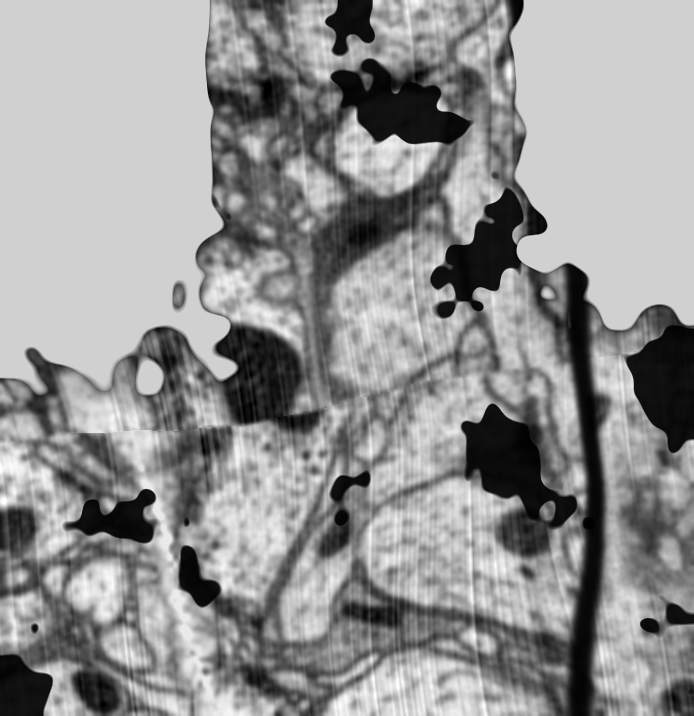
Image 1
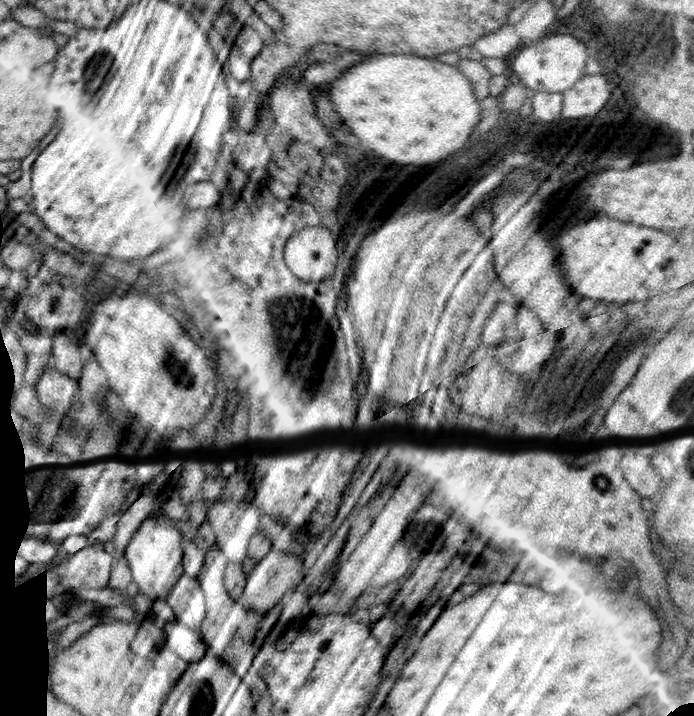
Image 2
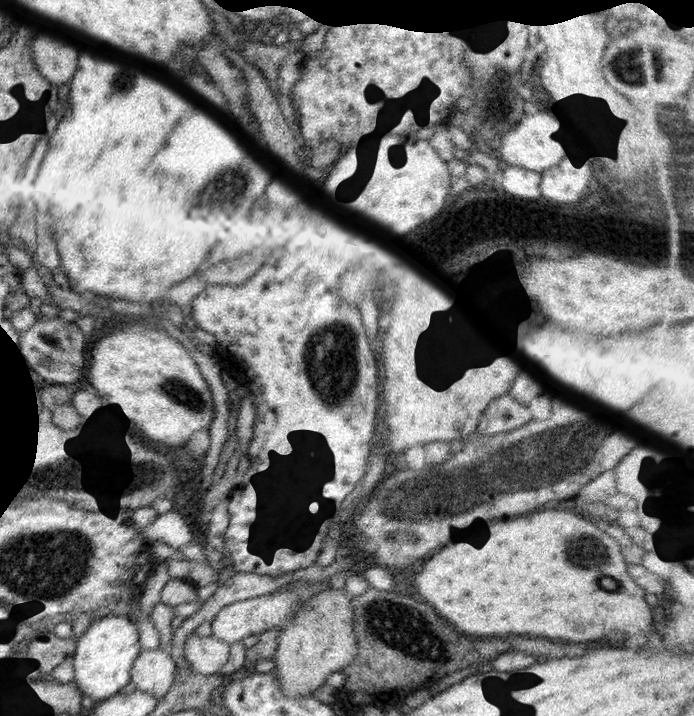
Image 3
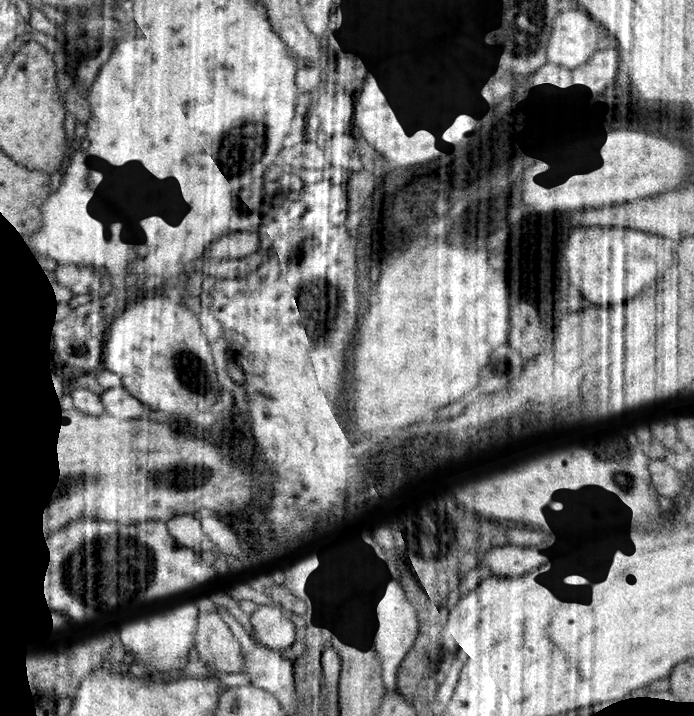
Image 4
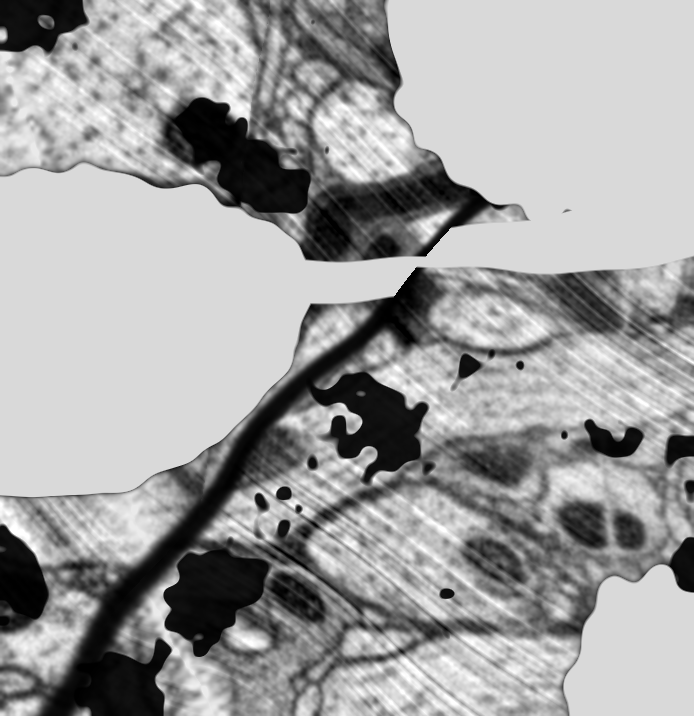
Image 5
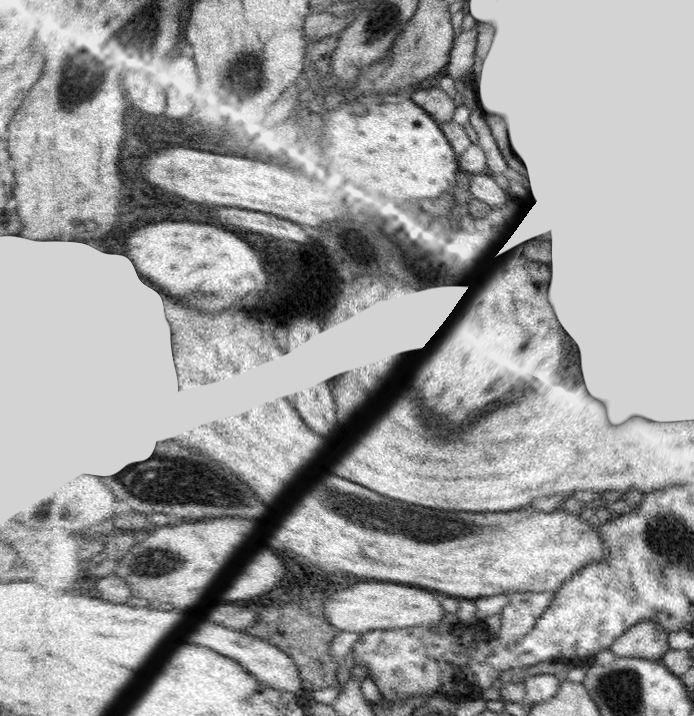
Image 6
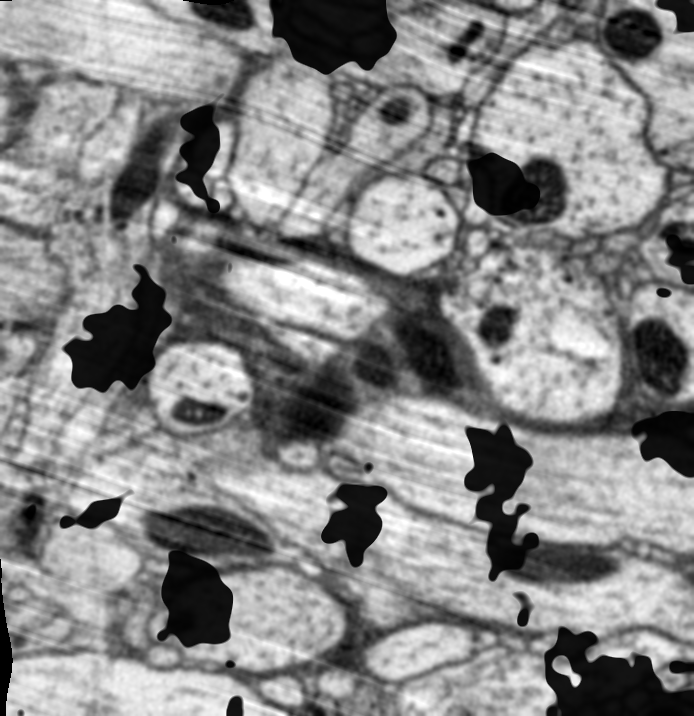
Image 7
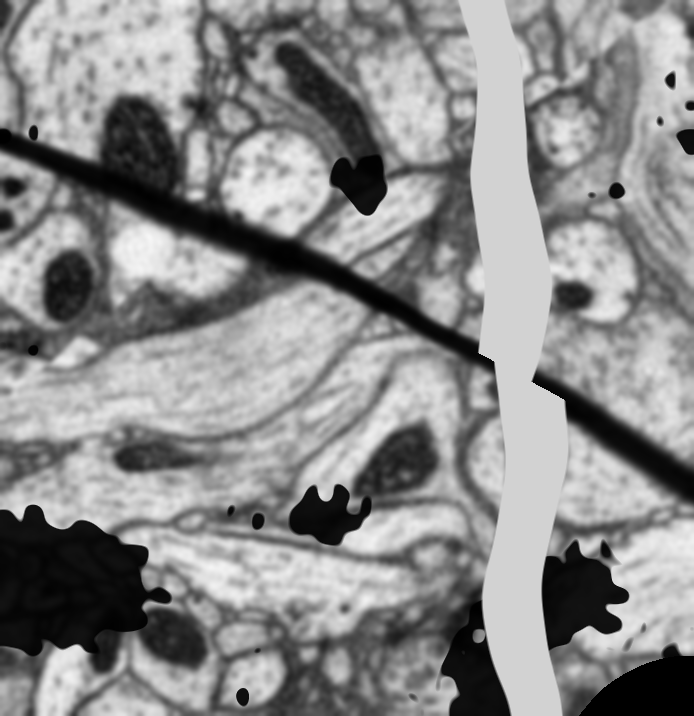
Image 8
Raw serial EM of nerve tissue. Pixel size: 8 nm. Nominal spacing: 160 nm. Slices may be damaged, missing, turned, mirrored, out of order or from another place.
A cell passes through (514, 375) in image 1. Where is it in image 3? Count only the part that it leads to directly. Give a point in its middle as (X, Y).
(504, 414)

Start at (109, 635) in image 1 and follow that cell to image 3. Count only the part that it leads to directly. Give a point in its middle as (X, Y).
(152, 669)

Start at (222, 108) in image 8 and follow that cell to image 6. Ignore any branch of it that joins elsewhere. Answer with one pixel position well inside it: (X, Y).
(440, 107)

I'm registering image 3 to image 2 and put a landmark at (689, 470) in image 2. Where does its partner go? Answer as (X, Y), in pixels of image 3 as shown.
(686, 568)

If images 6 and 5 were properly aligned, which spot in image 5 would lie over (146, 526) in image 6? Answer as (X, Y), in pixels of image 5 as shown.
(511, 522)

